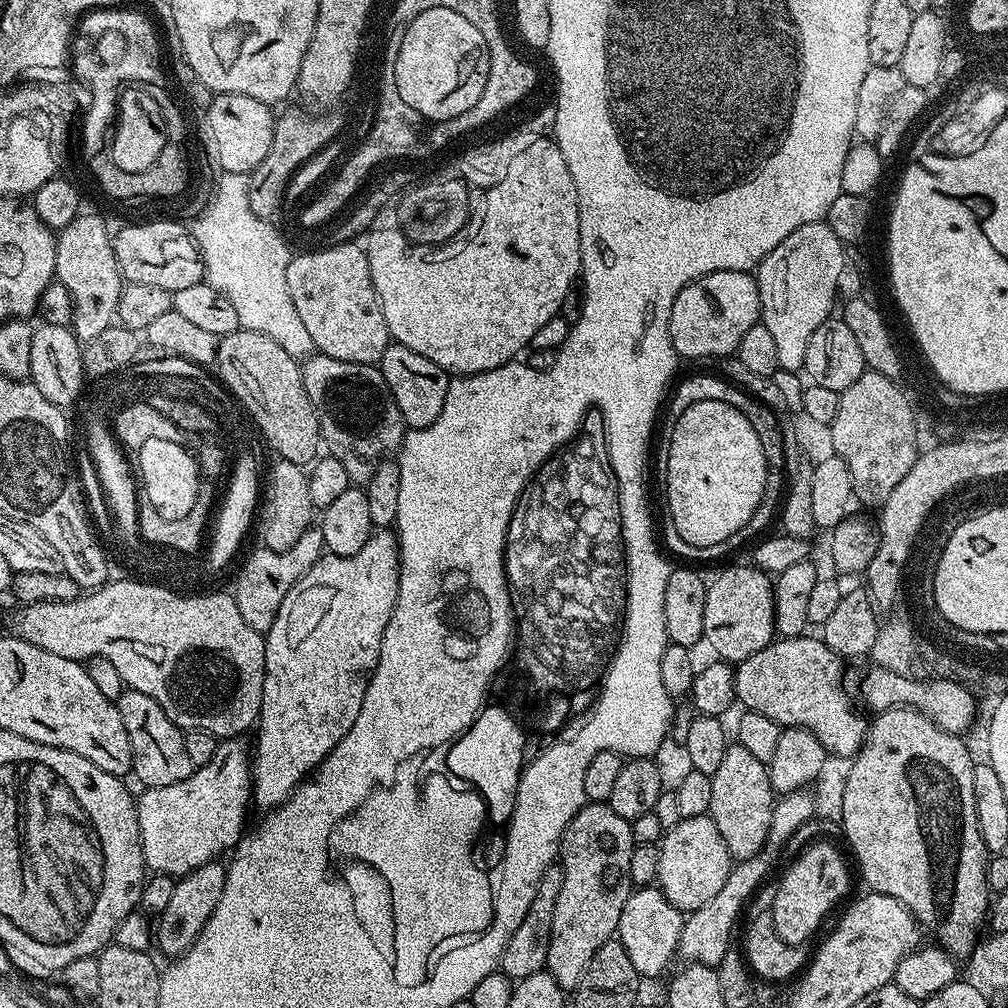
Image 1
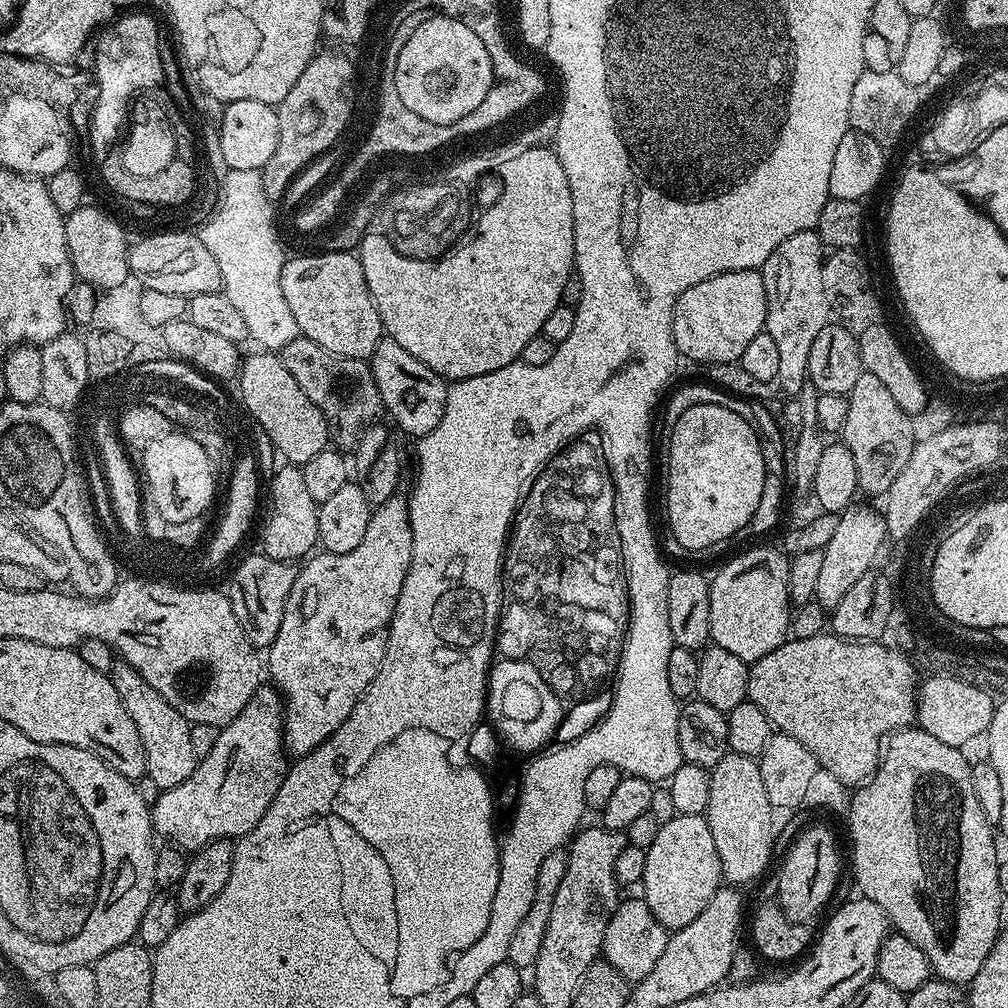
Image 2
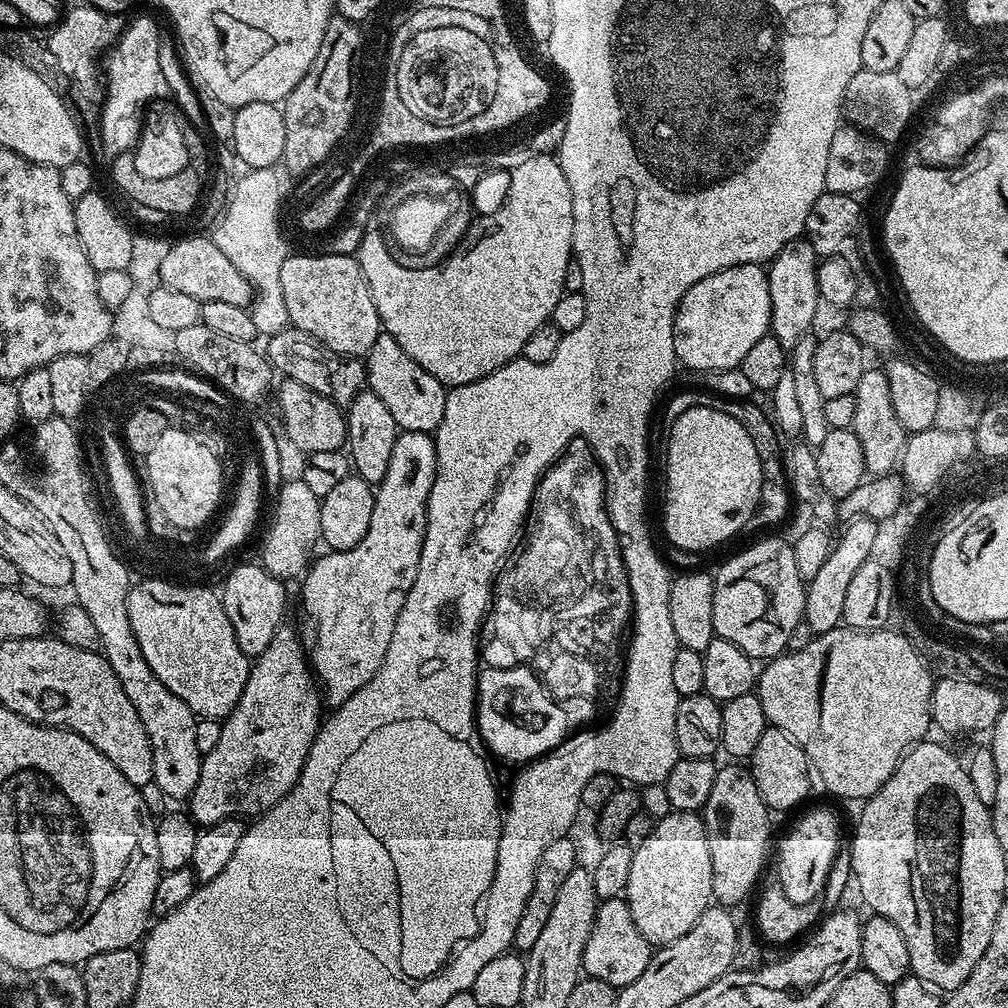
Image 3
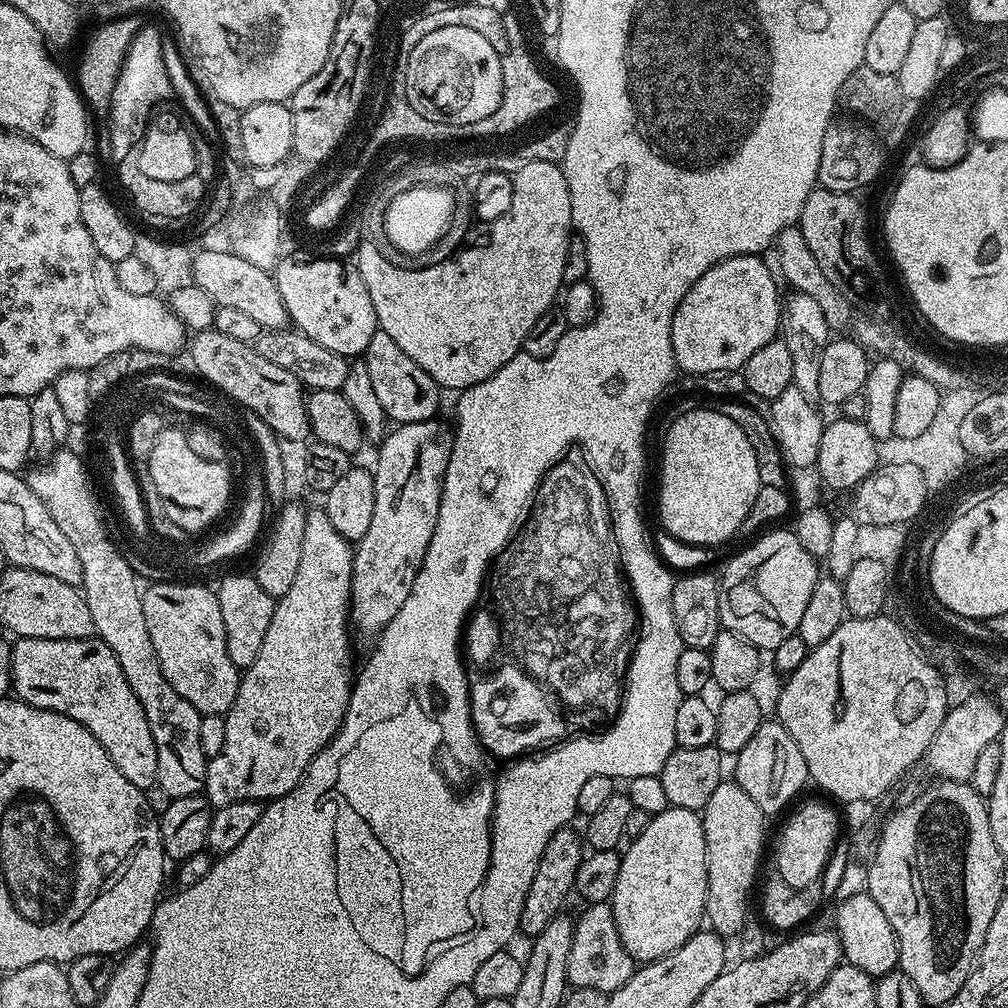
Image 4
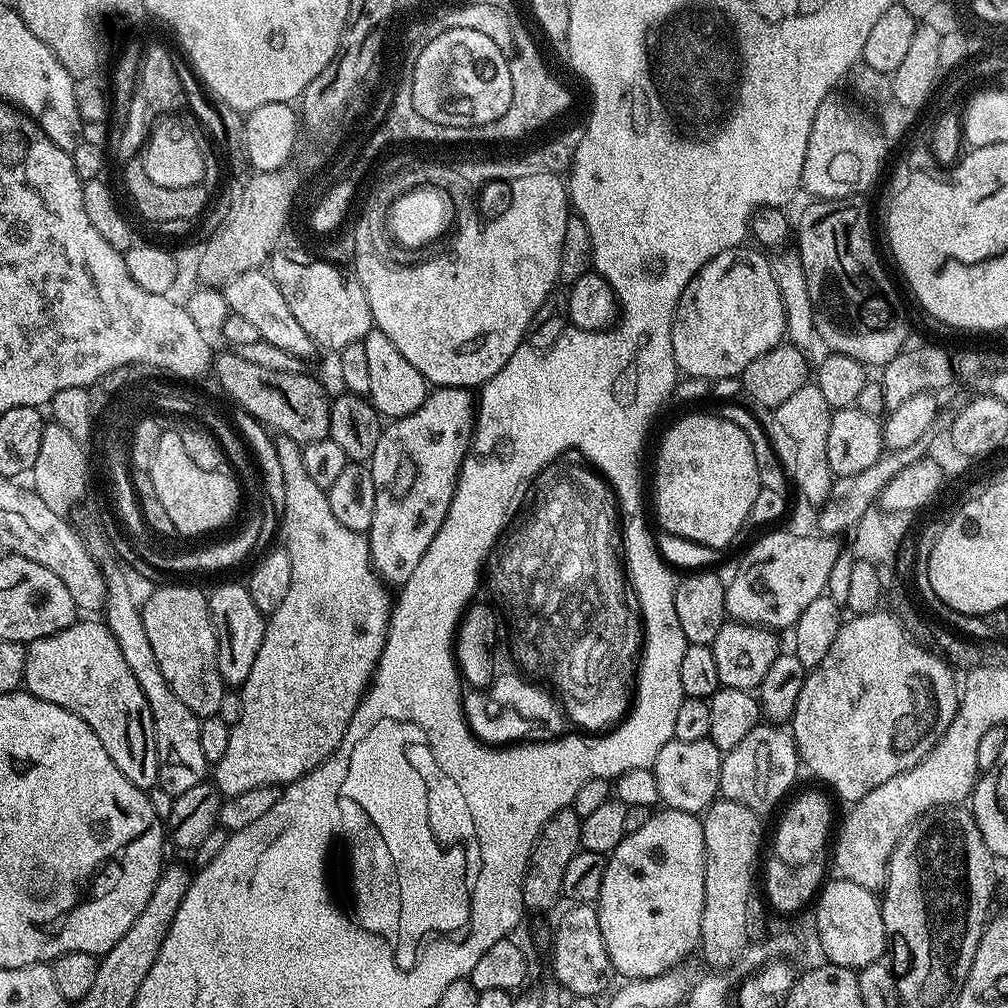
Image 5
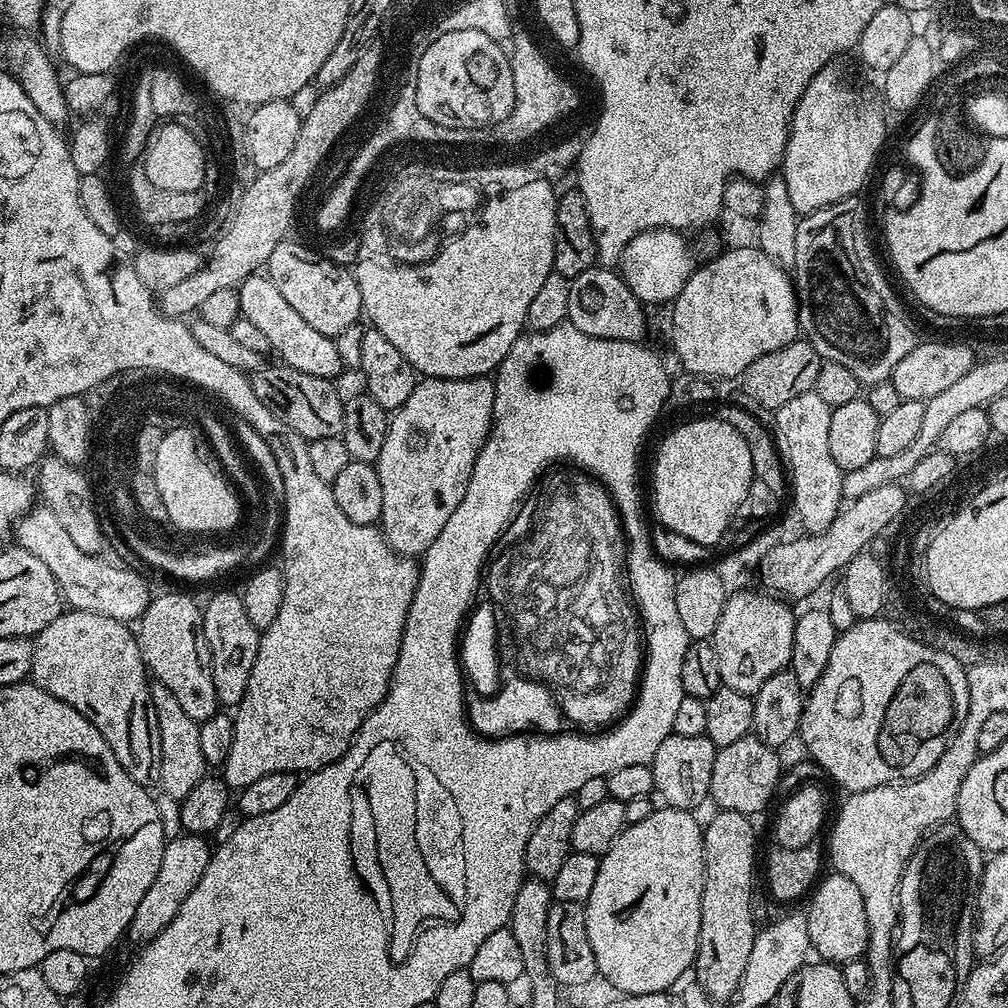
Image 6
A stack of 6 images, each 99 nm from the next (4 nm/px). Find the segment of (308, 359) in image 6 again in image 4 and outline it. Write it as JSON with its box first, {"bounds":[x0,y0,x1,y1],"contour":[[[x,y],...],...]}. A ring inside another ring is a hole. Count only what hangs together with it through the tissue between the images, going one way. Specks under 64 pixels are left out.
{"bounds":[192,251,289,329],"contour":[[[197,251],[192,258],[192,283],[202,286],[202,290],[206,290],[206,294],[210,294],[210,298],[216,305],[243,310],[248,316],[254,318],[254,322],[260,324],[261,329],[289,327],[288,311],[278,294],[275,275],[271,271],[254,266],[253,263],[237,256],[233,251],[226,253]]]}

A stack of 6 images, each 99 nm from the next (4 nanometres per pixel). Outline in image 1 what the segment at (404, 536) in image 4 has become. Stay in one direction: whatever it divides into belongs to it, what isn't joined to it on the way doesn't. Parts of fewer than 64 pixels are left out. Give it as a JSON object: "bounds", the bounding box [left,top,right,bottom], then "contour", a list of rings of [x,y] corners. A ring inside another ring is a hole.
{"bounds":[250,530,400,810],"contour":[[[392,530],[372,535],[353,556],[325,554],[291,588],[266,634],[264,642],[264,689],[260,718],[255,725],[256,748],[250,752],[252,799],[255,807],[271,810],[287,800],[302,781],[311,776],[334,746],[346,738],[362,710],[366,686],[375,674],[382,638],[398,598],[400,542]]]}

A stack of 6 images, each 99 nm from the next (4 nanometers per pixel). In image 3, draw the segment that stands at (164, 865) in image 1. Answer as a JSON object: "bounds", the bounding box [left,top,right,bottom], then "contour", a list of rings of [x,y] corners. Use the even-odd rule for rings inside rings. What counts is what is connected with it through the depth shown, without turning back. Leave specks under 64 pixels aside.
{"bounds":[186,626,322,826],"contour":[[[281,626],[274,634],[270,646],[251,661],[242,698],[229,716],[222,720],[222,738],[210,754],[202,757],[198,786],[186,801],[187,811],[197,825],[207,826],[233,818],[255,818],[268,808],[273,808],[298,782],[304,763],[310,754],[310,746],[320,733],[322,692],[318,681],[306,663],[306,652],[300,649],[300,640],[289,626]]]}

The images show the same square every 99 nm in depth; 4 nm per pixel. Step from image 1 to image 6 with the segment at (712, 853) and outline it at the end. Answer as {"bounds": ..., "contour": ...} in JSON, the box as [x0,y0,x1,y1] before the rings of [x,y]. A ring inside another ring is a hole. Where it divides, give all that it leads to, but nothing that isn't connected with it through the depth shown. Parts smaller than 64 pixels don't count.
{"bounds":[584,807,704,996],"contour":[[[657,807],[650,818],[642,818],[642,822],[634,822],[621,830],[618,838],[614,838],[614,846],[606,850],[600,857],[598,879],[594,881],[594,890],[590,890],[590,898],[584,904],[586,914],[586,935],[590,937],[590,950],[594,950],[596,971],[604,976],[607,982],[612,982],[625,996],[638,994],[654,994],[667,992],[673,987],[672,983],[691,969],[696,962],[700,923],[702,922],[702,890],[704,889],[704,830],[701,821],[696,821],[691,811],[683,808]]]}

